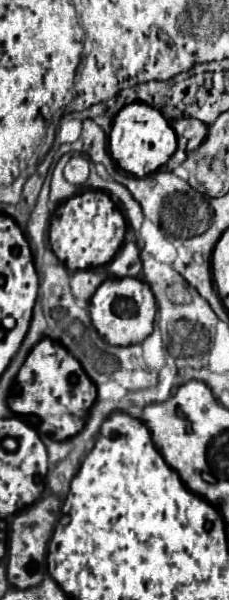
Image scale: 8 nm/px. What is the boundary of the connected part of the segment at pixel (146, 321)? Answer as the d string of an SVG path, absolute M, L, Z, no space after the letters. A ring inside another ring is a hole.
M109 277L99 285L95 295L91 297L91 321L99 335L107 339L111 345L135 345L141 343L147 335L153 331L155 323L155 297L151 293L151 287L147 287L145 281L135 277Z

